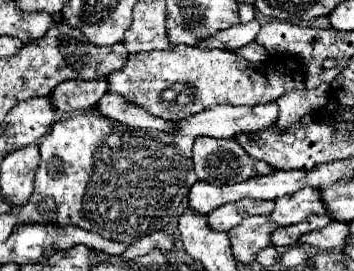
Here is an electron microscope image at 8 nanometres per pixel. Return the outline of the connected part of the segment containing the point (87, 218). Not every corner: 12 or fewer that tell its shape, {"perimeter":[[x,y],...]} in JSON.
{"perimeter":[[275,102],[137,134],[53,124],[21,218],[133,244],[181,214],[197,136],[273,128]]}

